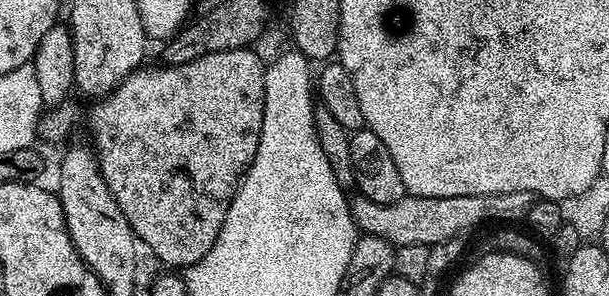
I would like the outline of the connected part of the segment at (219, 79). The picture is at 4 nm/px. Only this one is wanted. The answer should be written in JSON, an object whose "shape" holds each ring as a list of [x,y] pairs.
{"shape":[[[254,48],[234,49],[210,53],[201,59],[193,59],[193,63],[184,65],[163,65],[159,69],[140,67],[130,73],[118,87],[112,89],[106,97],[96,100],[91,109],[91,137],[95,155],[99,159],[99,170],[113,195],[117,199],[117,207],[129,219],[129,227],[136,238],[149,247],[150,251],[163,263],[173,269],[186,269],[188,266],[208,253],[217,239],[221,227],[225,223],[225,215],[229,211],[229,203],[233,203],[235,191],[247,172],[247,166],[253,163],[257,155],[257,143],[261,135],[261,123],[265,111],[265,61],[255,54]]]}

